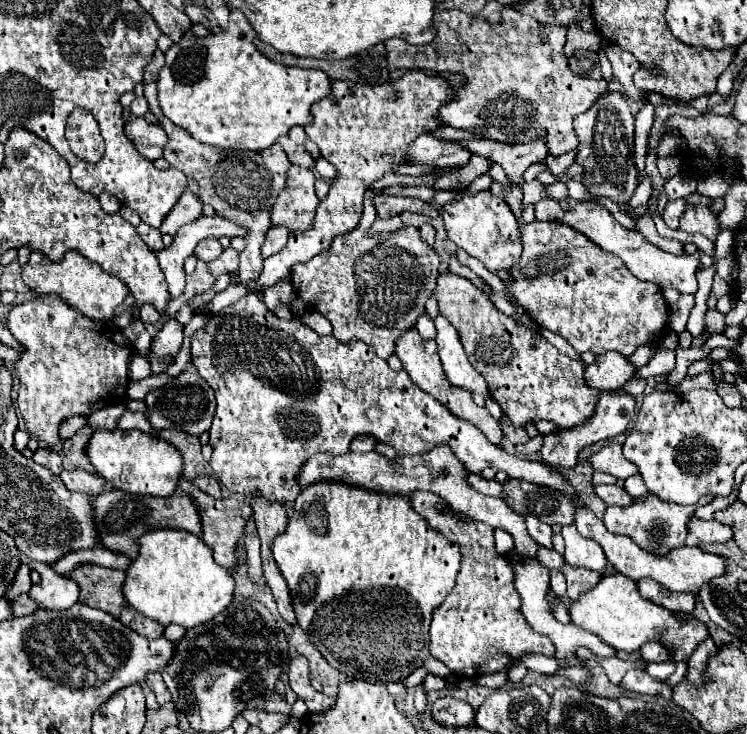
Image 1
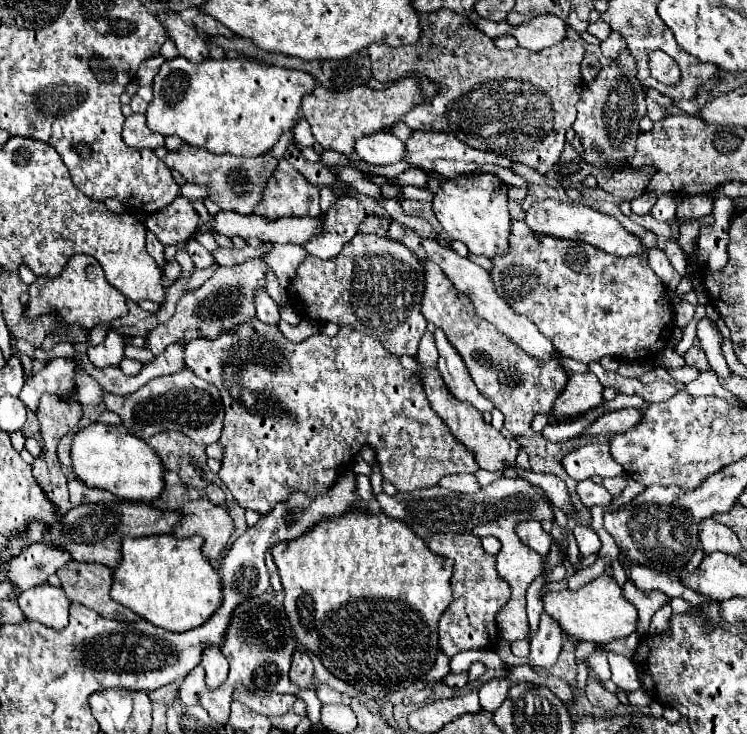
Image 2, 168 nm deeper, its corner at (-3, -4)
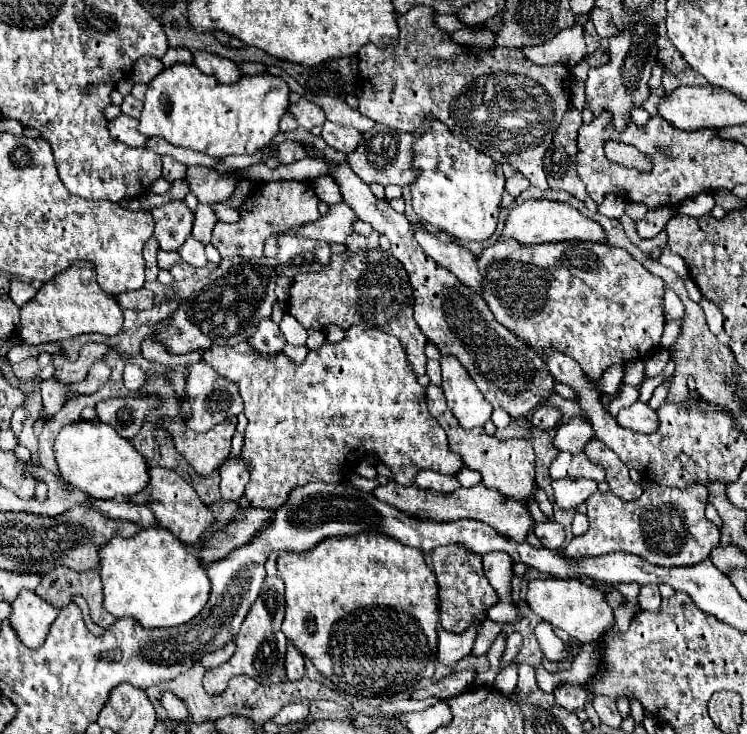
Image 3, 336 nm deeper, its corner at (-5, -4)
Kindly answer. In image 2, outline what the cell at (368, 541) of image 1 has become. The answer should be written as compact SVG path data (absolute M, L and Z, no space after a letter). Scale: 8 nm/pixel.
M346 512L340 518L332 518L332 520L322 520L320 524L316 524L308 534L300 536L298 540L292 542L280 542L272 548L272 556L274 556L274 564L280 572L280 580L284 586L284 608L288 614L288 620L292 624L292 630L298 638L298 642L314 652L320 662L340 680L344 680L346 684L358 688L360 692L374 696L374 698L384 698L392 692L396 692L396 680L408 680L412 682L412 686L422 680L422 676L432 668L436 654L440 650L438 646L438 620L442 616L442 612L450 606L452 602L452 588L450 588L450 576L452 576L452 566L454 560L450 558L442 558L436 556L428 550L426 542L422 538L418 538L404 522L394 520L382 512L372 514L372 512Z

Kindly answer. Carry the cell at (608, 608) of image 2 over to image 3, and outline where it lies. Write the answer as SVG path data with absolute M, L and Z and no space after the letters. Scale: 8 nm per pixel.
M532 580L528 584L526 600L542 620L578 638L582 644L600 640L600 636L614 624L614 612L606 600L606 592L578 580Z

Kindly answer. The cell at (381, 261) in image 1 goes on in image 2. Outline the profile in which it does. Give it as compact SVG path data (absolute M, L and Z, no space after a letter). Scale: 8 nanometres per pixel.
M358 232L350 242L344 244L342 252L334 256L334 260L318 260L316 256L308 256L298 266L298 272L288 286L288 296L304 318L320 318L322 322L334 322L338 326L352 326L358 332L364 330L376 336L392 354L414 358L420 338L426 332L426 320L420 312L420 296L424 292L422 286L422 264L414 252L410 252L400 242Z

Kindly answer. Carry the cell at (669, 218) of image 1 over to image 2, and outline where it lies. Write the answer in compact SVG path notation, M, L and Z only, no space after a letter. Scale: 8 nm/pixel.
M680 196L678 198L676 218L682 218L682 220L704 218L704 216L712 214L712 206L710 204L712 204L710 196Z

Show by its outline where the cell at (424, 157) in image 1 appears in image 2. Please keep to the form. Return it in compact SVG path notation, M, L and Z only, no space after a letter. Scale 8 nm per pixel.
M376 132L374 136L362 136L354 144L358 158L370 164L394 164L404 158L404 142L388 132Z

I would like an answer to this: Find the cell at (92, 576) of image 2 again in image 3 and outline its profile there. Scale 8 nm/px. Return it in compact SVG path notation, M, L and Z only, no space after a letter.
M62 566L54 568L52 572L44 574L36 592L40 592L44 600L52 600L52 604L58 604L58 608L64 608L66 604L70 604L70 598L74 594L80 594L88 602L90 616L96 624L100 624L102 628L110 628L116 622L116 618L104 610L100 570L76 572Z

